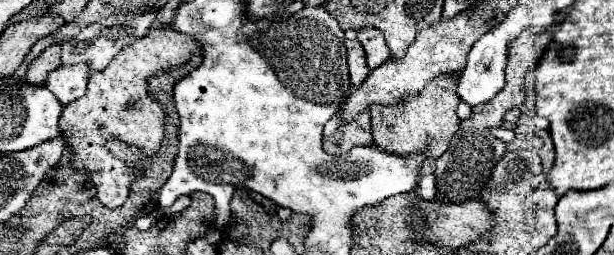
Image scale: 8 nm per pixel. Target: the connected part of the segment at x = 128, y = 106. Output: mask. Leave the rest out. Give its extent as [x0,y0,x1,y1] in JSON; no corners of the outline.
[59,27,199,209]

